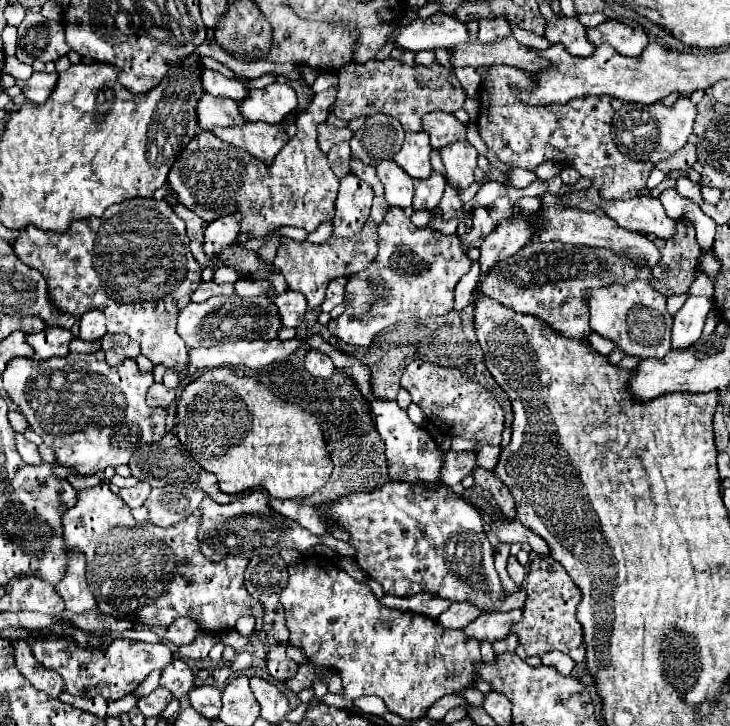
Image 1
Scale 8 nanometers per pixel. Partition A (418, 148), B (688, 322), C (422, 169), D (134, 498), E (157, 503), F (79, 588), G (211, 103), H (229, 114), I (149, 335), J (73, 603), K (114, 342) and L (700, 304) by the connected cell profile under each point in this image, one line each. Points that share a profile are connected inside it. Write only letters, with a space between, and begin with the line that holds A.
A C
B L
D
E
F J
G H
I
K

